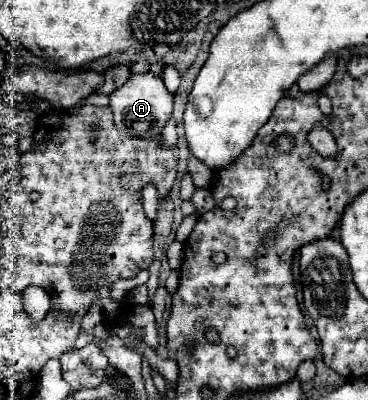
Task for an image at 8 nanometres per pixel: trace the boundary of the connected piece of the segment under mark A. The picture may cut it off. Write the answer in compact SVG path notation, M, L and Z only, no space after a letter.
M152 72L134 74L122 88L110 94L110 108L116 128L134 138L154 138L162 132L166 120L172 116L172 100L174 96L166 90L160 76Z

